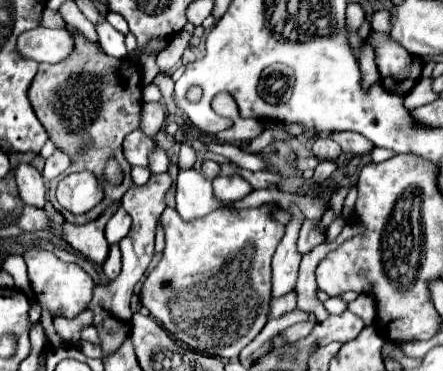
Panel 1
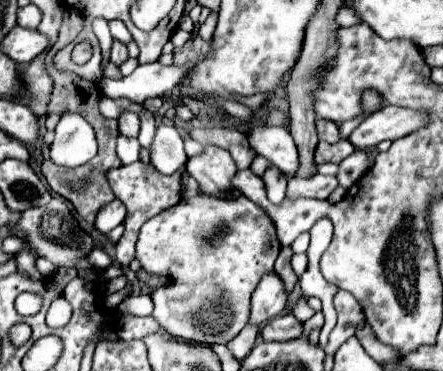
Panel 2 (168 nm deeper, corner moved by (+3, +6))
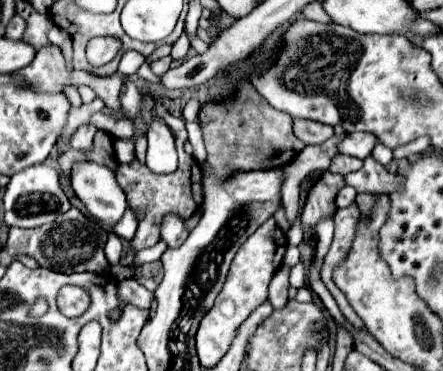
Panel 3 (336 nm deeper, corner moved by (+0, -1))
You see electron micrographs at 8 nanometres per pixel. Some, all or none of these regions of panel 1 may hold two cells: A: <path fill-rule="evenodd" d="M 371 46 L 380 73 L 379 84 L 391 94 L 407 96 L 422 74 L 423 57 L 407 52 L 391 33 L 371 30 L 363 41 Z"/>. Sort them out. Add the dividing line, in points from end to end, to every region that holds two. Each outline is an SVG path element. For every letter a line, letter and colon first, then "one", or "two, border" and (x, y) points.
A: one

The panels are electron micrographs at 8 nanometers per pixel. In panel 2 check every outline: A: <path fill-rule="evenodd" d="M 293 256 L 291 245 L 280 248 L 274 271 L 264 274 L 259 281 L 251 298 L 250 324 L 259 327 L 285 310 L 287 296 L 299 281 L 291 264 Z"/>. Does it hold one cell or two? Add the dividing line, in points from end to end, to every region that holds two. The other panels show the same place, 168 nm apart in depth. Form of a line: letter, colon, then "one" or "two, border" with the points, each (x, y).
A: two, border (273, 271), (282, 282), (289, 292)

